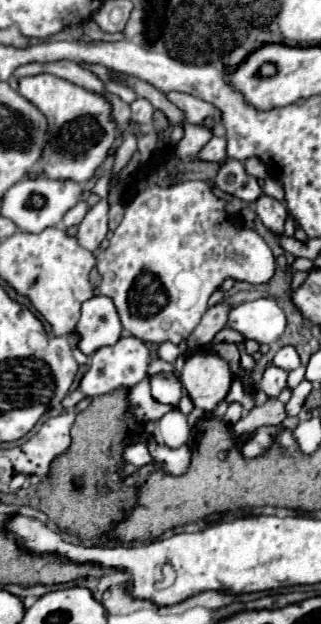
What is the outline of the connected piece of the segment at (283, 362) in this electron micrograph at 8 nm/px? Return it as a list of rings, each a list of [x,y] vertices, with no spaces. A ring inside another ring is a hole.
[[[283,346],[283,348],[275,354],[275,358],[273,358],[273,366],[283,368],[283,370],[287,370],[287,372],[299,368],[299,366],[301,366],[301,360],[299,360],[297,350],[295,350],[293,346]]]

